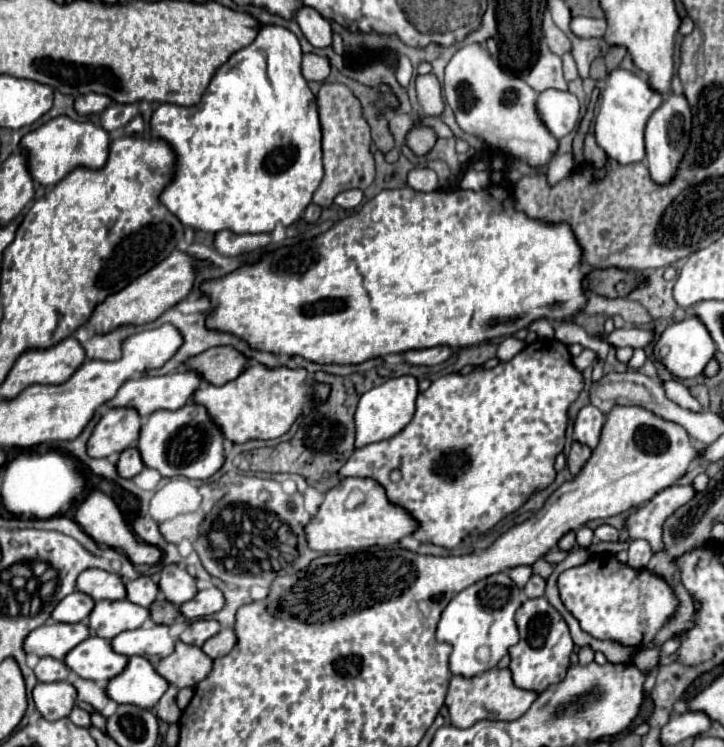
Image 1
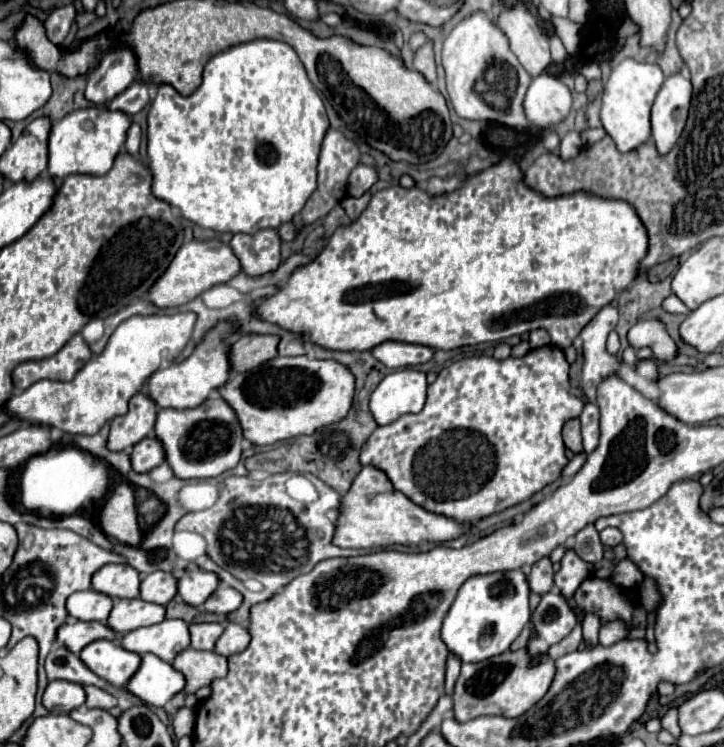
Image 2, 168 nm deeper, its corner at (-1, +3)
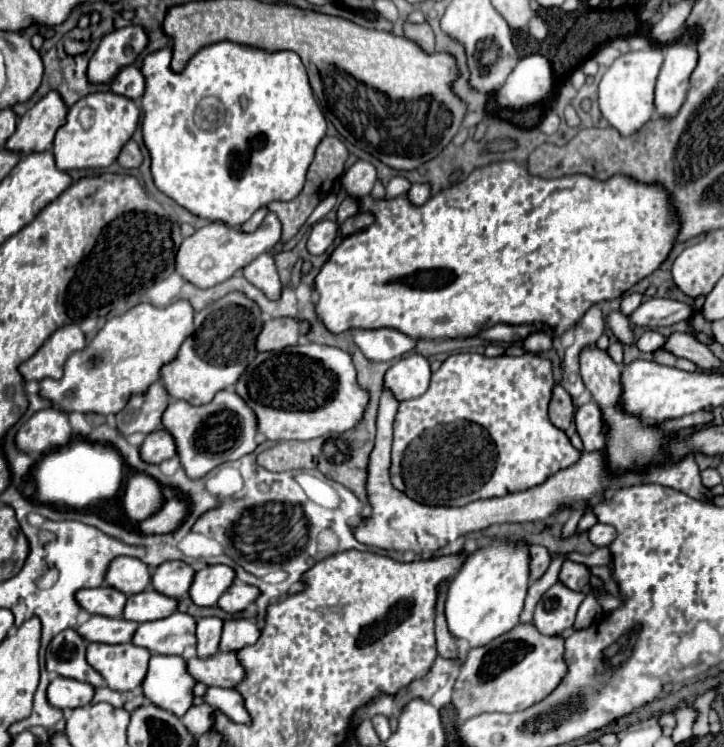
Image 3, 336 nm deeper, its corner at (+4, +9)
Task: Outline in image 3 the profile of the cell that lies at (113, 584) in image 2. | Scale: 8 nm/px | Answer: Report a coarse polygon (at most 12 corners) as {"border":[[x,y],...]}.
{"border":[[116,557],[106,585],[134,595],[150,585],[140,559]]}

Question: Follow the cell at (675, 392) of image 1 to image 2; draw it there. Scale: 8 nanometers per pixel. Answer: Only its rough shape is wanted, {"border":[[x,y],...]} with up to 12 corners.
{"border":[[639,359],[635,373],[649,379],[657,379],[657,367],[651,359]]}

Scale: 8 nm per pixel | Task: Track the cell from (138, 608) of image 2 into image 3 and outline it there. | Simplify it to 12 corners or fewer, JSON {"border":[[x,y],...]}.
{"border":[[150,589],[130,595],[122,617],[136,623],[172,615],[176,599]]}

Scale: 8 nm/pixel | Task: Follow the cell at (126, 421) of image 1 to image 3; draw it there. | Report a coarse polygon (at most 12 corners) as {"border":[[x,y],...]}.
{"border":[[160,381],[116,413],[124,437],[160,427],[170,397]]}

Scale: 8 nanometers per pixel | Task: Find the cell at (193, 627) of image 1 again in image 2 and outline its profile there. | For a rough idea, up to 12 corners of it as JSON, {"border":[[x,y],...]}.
{"border":[[193,623],[191,647],[213,651],[221,623]]}

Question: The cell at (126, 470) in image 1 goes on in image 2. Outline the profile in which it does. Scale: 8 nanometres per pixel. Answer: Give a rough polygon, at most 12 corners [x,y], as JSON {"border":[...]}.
{"border":[[147,437],[133,447],[131,465],[149,473],[165,461],[157,437]]}

